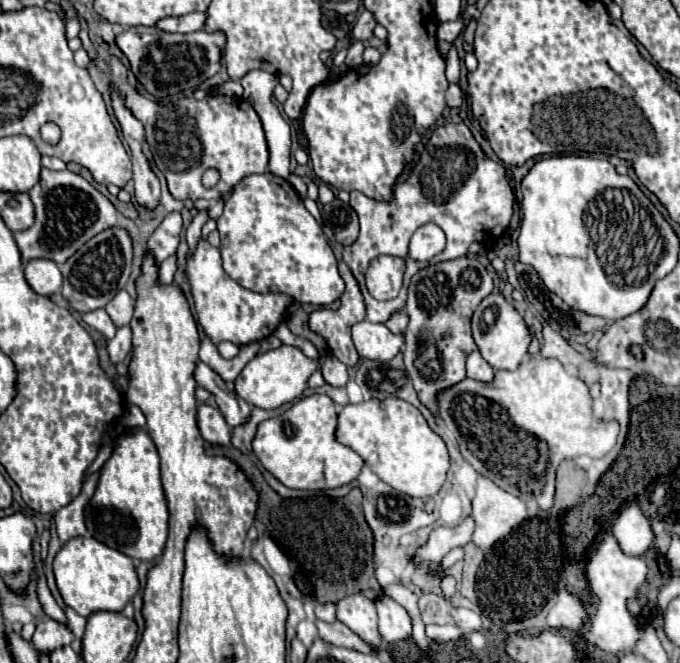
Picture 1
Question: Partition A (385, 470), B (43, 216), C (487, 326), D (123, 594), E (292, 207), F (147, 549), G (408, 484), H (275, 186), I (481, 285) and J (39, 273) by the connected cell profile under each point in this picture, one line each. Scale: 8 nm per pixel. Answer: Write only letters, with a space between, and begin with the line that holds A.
A G
B
C
D
E H
F
I
J

